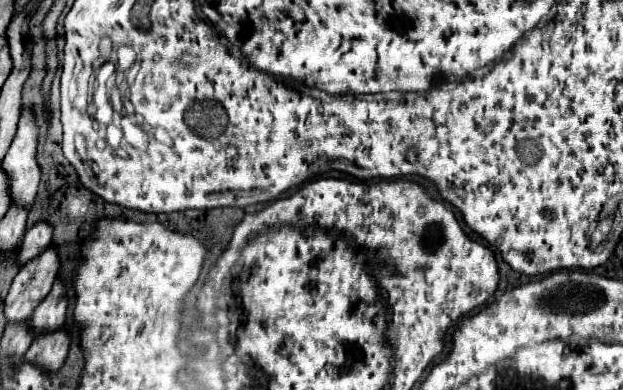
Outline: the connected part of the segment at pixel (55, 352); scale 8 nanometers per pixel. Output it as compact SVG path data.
M57 330L53 334L45 334L33 340L23 356L23 362L33 364L39 370L45 370L47 374L57 374L67 358L67 350L69 336L63 330Z

